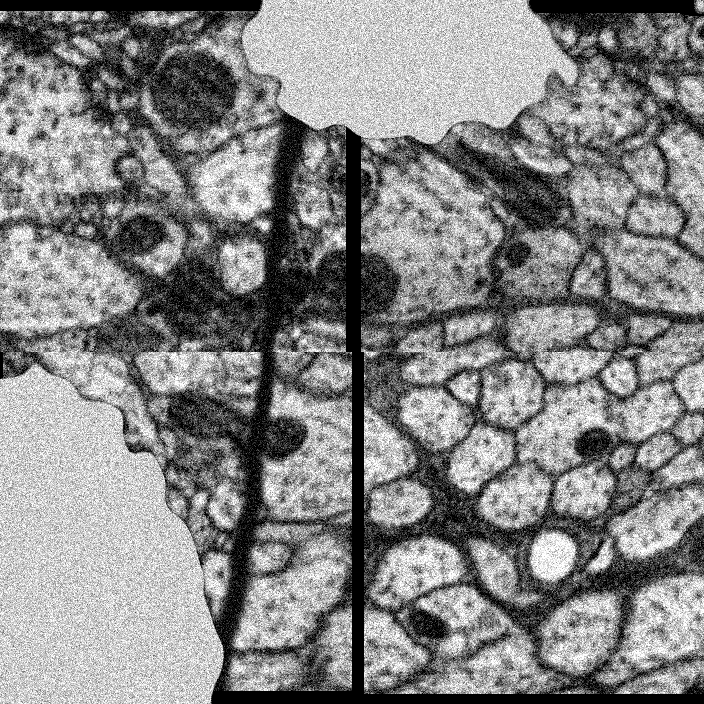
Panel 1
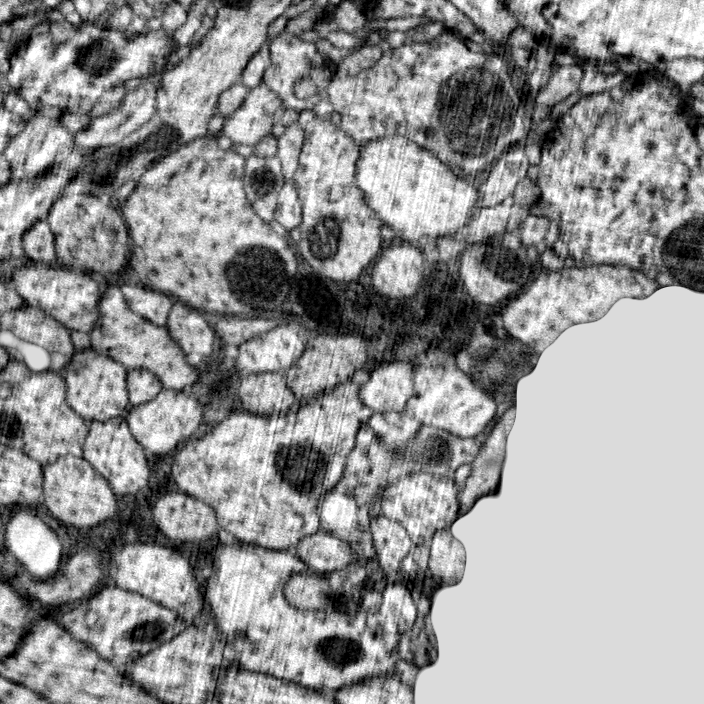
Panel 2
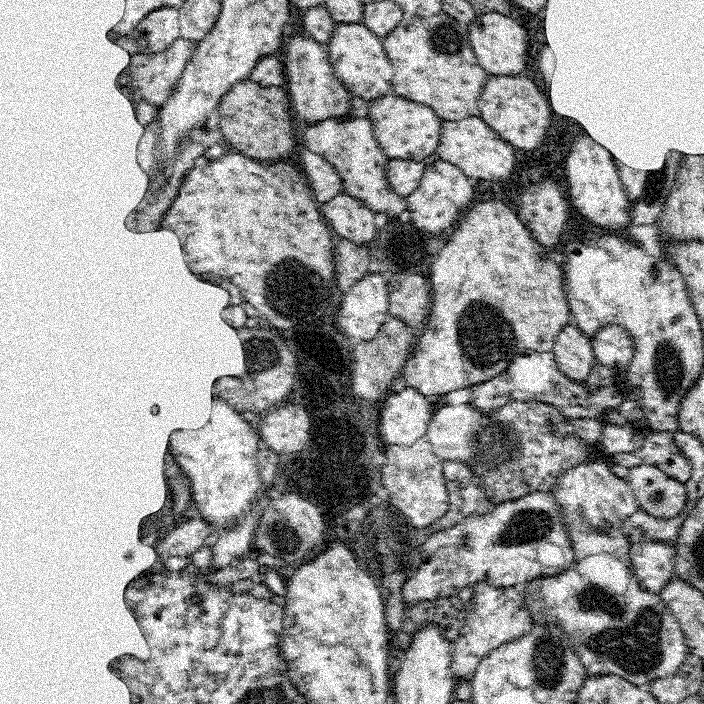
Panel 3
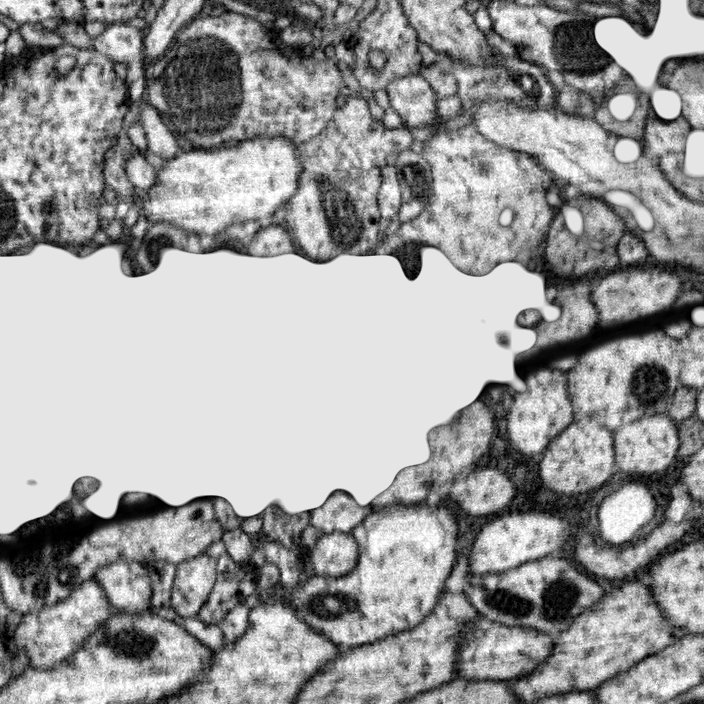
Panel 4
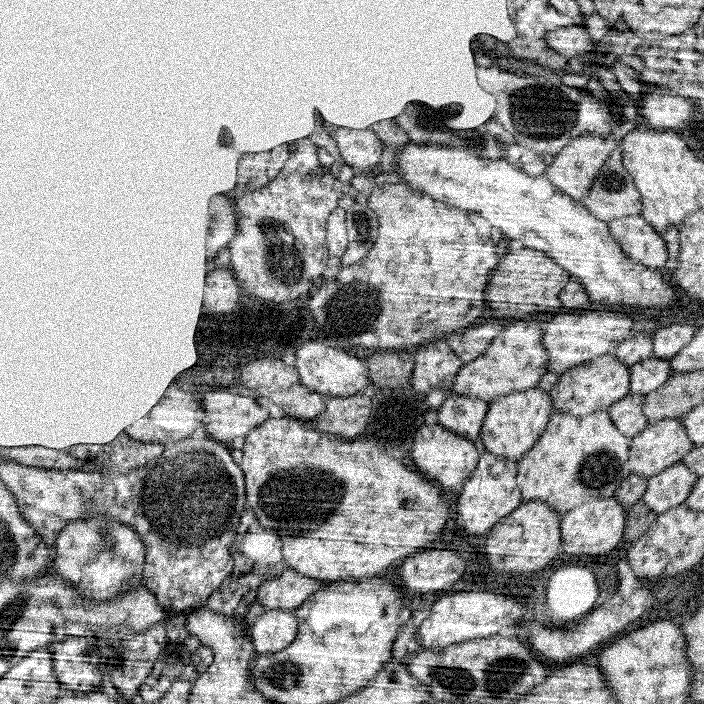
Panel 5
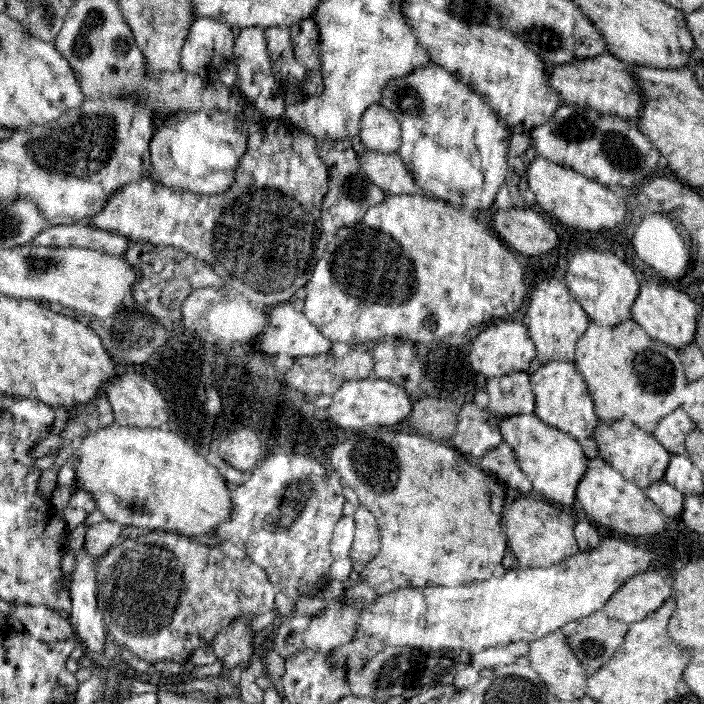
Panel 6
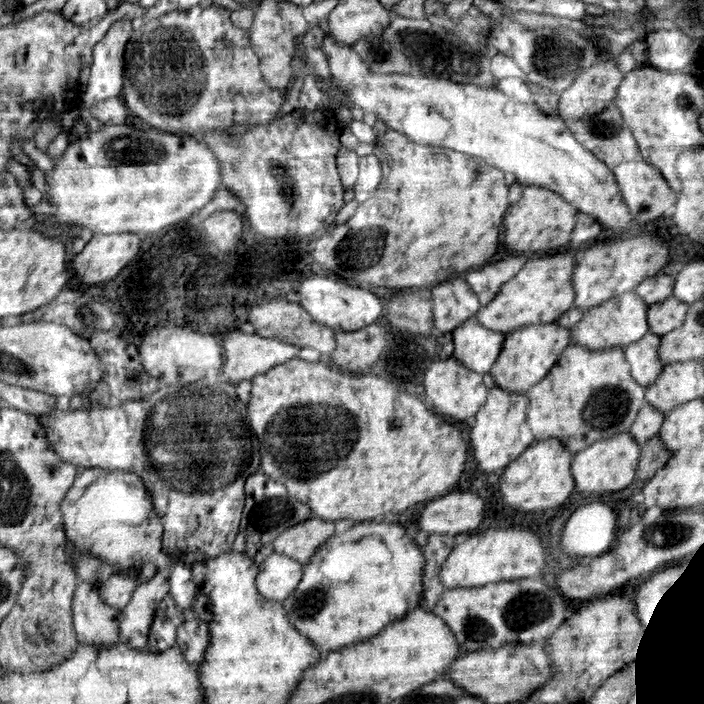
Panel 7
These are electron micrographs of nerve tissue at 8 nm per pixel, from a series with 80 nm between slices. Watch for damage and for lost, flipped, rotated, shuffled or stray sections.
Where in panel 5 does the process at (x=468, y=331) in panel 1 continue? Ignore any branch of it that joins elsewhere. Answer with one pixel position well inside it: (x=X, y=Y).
(x=469, y=346)

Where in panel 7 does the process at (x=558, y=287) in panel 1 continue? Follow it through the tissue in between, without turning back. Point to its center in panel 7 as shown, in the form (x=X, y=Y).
(x=543, y=221)

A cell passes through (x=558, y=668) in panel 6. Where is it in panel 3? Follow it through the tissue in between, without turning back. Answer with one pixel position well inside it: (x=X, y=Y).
(x=154, y=74)

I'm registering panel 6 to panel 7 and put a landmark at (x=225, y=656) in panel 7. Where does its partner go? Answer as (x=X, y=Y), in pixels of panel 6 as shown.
(x=346, y=37)

